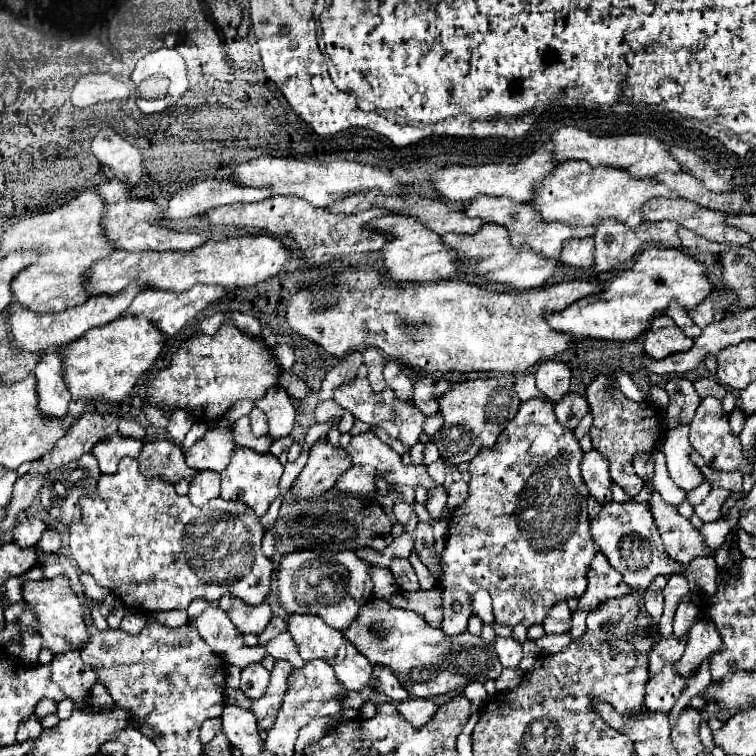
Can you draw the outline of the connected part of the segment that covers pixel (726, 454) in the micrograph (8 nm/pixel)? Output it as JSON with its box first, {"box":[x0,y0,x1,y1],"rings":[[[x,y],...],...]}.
{"box":[689,400,743,470],"rings":[[[701,400],[691,422],[689,438],[699,438],[699,454],[719,470],[735,470],[743,462],[743,448],[737,436],[729,430],[729,416],[721,412],[721,400]]]}

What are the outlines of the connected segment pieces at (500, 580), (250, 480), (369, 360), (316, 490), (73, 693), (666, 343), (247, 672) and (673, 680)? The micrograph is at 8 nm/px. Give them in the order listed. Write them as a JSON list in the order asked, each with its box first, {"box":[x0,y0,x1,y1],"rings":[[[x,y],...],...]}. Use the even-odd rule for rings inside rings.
[{"box":[441,398,597,626],"rings":[[[533,398],[529,402],[523,402],[517,416],[507,424],[507,428],[501,432],[501,436],[497,438],[497,444],[493,450],[481,450],[471,462],[469,462],[469,496],[467,500],[453,510],[451,520],[449,520],[449,536],[447,536],[447,544],[445,550],[441,554],[443,564],[445,564],[445,572],[443,572],[443,584],[445,586],[457,586],[469,594],[477,592],[479,588],[487,590],[491,594],[493,600],[493,612],[495,612],[495,622],[503,624],[503,626],[517,626],[519,622],[523,622],[525,626],[531,624],[539,624],[547,612],[561,600],[567,600],[571,596],[581,596],[587,590],[587,570],[591,560],[597,554],[597,548],[589,536],[589,516],[587,516],[587,496],[589,490],[581,478],[579,472],[579,462],[581,462],[583,450],[579,446],[579,442],[573,438],[573,430],[563,428],[555,422],[555,414],[553,414],[553,404],[549,400],[539,400]]]},{"box":[221,448,283,516],"rings":[[[237,448],[231,456],[231,462],[221,472],[221,498],[225,500],[243,500],[255,514],[265,516],[269,504],[279,496],[279,478],[283,474],[281,462],[267,454],[255,454],[251,448]]]},{"box":[363,348,385,392],"rings":[[[367,348],[365,354],[363,354],[363,362],[365,362],[367,372],[369,372],[367,380],[369,380],[371,388],[373,388],[375,392],[383,390],[383,388],[385,388],[385,378],[383,378],[385,358],[383,358],[383,354],[381,354],[379,350],[375,350],[375,348]]]},{"box":[293,442,351,502],"rings":[[[317,442],[311,448],[311,456],[307,466],[293,482],[295,500],[311,502],[323,496],[329,488],[333,488],[335,480],[351,466],[351,460],[343,454],[343,450],[333,448],[329,442]]]},{"box":[51,652,95,712],"rings":[[[67,652],[67,654],[55,654],[51,664],[51,680],[67,694],[67,698],[75,704],[75,710],[87,712],[91,710],[91,688],[95,682],[95,670],[91,666],[83,664],[79,658],[79,652]]]},{"box":[643,314,693,360],"rings":[[[665,314],[657,316],[651,322],[649,330],[643,334],[643,348],[655,360],[661,360],[677,352],[687,352],[691,346],[693,340],[687,338],[679,330],[679,326],[675,326],[675,322],[671,322],[671,318]]]},{"box":[241,662,269,700],"rings":[[[259,662],[249,664],[247,668],[241,670],[241,690],[249,698],[253,698],[253,700],[261,698],[265,694],[267,686],[269,686],[269,670],[263,664],[259,664]]]},{"box":[645,664,697,712],"rings":[[[667,664],[659,674],[653,674],[647,682],[647,690],[645,690],[647,706],[657,712],[671,710],[695,674],[697,670],[689,676],[681,676],[675,670],[675,664]]]}]

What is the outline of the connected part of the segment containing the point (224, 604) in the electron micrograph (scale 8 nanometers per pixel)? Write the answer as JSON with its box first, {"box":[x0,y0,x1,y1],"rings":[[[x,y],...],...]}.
{"box":[219,596,273,634],"rings":[[[223,596],[219,600],[219,606],[221,610],[229,612],[231,622],[237,626],[241,634],[261,634],[273,616],[269,604],[247,606],[245,602],[239,602],[239,598],[231,596]]]}

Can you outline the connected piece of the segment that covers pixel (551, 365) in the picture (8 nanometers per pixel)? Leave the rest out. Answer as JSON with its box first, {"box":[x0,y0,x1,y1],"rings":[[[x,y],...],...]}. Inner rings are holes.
{"box":[535,360,571,402],"rings":[[[545,360],[537,366],[535,372],[537,378],[537,388],[551,400],[557,402],[569,392],[569,382],[571,382],[571,370],[565,362],[557,360]]]}

